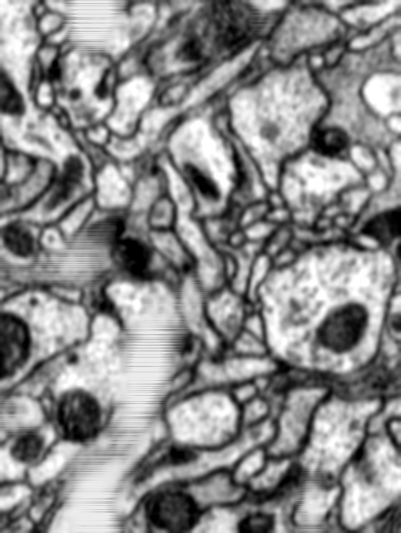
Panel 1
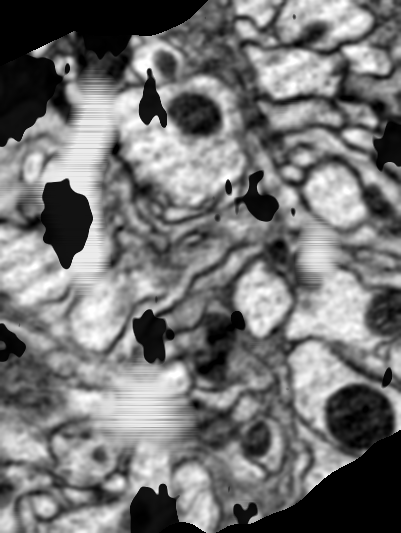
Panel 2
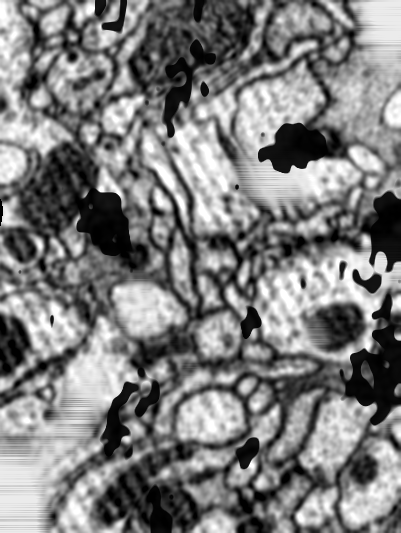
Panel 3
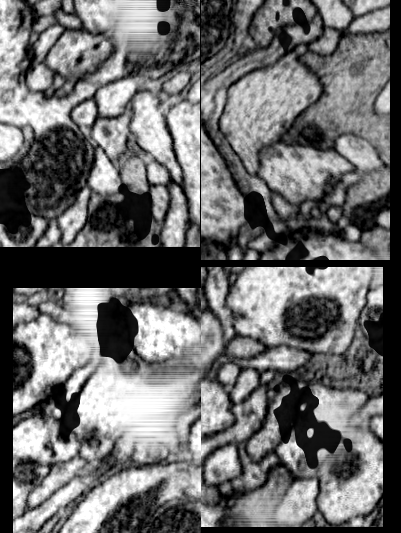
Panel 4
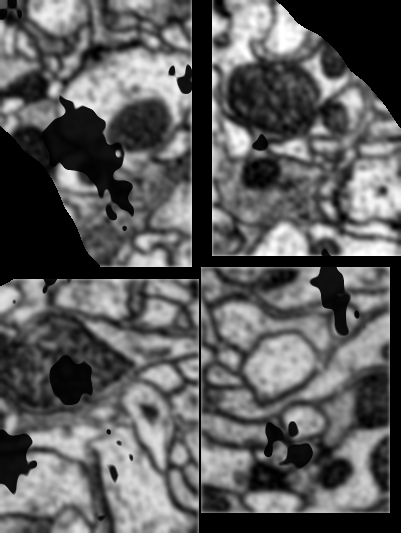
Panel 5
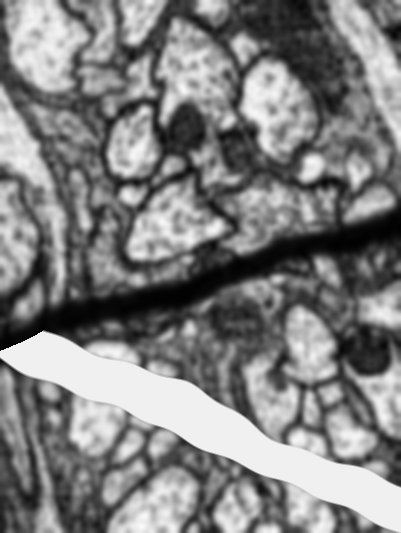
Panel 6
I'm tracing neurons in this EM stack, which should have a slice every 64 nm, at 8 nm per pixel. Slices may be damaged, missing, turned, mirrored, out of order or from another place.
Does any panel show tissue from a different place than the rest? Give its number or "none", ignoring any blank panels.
6

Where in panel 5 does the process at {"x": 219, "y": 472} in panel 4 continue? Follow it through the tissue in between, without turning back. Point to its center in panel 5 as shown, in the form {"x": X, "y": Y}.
{"x": 302, "y": 423}

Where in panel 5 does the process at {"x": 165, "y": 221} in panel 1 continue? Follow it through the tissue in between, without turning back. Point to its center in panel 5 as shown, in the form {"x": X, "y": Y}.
{"x": 178, "y": 457}

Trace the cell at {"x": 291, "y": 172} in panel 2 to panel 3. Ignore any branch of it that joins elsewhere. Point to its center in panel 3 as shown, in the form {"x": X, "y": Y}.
{"x": 245, "y": 388}

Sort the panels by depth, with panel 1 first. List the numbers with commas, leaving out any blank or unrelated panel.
1, 2, 3, 4, 5

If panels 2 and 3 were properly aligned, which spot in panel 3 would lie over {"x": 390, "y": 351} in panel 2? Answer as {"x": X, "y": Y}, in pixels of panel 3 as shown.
{"x": 43, "y": 401}

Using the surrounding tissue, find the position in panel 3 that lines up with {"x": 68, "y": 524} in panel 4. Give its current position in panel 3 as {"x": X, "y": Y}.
{"x": 56, "y": 503}

